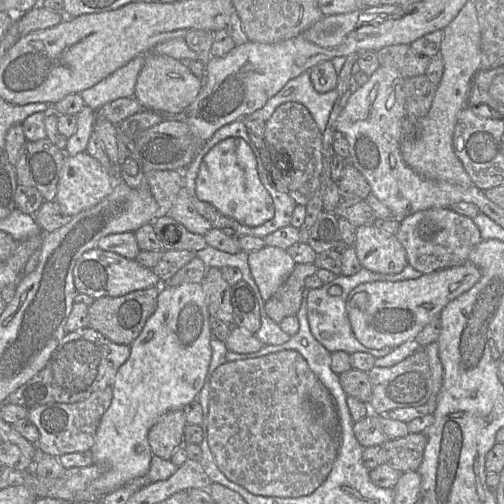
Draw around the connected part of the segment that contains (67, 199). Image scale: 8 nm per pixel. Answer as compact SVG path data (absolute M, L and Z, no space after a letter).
M88 153L66 155L55 201L64 213L75 216L110 195L114 183L108 171Z

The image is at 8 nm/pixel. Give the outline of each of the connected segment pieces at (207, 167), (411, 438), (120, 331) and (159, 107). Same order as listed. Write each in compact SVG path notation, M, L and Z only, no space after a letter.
M236 120L218 129L204 145L204 150L197 155L183 171L185 188L197 212L207 219L212 228L223 230L229 235L244 235L264 238L274 231L291 224L295 200L285 192L279 191L272 175L265 169L258 148L251 141L249 130L241 120Z
M408 433L402 438L387 439L381 446L385 451L385 464L400 471L415 471L419 468L423 459L427 439L424 433Z
M160 279L155 287L136 290L119 297L102 296L88 307L89 327L116 344L130 345L141 333L147 319L156 311L158 294L165 287Z
M152 55L139 73L134 97L148 110L176 115L185 111L195 100L201 88L201 79L179 60L167 55Z

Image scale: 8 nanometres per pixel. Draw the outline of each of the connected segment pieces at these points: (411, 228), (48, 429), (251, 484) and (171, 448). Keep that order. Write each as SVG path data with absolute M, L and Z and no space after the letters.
M430 208L403 218L396 237L406 250L408 264L422 274L468 262L470 252L482 241L474 221L450 208Z
M111 386L93 392L88 398L76 403L49 403L28 411L28 420L39 430L39 440L35 443L38 452L59 457L64 454L91 451L95 443L98 425L111 404Z
M295 350L220 365L210 380L207 435L217 467L227 479L254 495L291 498L311 494L327 478L338 455L339 437L320 424L315 407L331 404L330 392Z
M183 409L168 411L160 416L148 433L148 442L153 455L170 460L175 450L184 444L186 425Z

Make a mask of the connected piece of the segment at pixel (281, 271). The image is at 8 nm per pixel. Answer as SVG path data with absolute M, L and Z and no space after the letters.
M265 246L248 254L252 276L263 300L267 301L285 282L296 263L285 249Z

